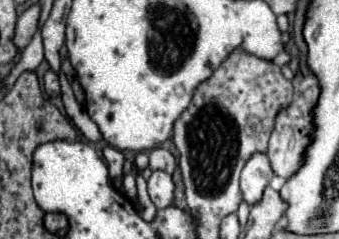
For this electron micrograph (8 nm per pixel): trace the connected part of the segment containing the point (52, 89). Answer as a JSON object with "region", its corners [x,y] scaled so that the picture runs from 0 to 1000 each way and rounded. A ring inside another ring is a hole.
{"region":[[[150,289],[133,305],[127,347],[133,347],[133,389],[145,406],[168,406],[174,397],[174,331],[168,331],[168,314]]]}

